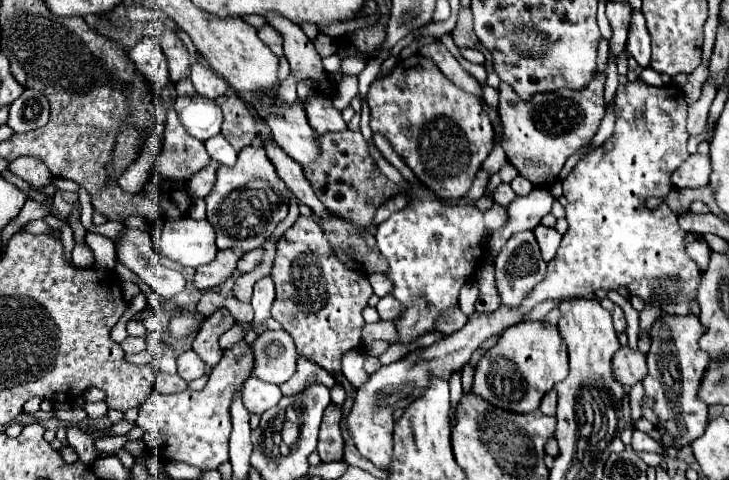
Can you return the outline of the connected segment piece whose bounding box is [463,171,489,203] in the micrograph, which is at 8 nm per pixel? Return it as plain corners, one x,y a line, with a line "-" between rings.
479,171
477,173
477,177
475,177
475,181
473,181
473,187
469,189
469,193
463,197
463,199
467,199
467,201
471,201
471,203
475,203
483,193
485,193
485,187
487,187
487,173
485,171

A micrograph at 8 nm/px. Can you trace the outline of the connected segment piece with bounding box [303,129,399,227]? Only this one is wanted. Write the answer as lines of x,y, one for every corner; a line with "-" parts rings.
343,129
339,133
319,135
319,157
303,165
303,173
307,181
311,181
315,193
319,193
323,205
327,205
331,213
339,213
339,219
345,219
357,227
371,225
375,209
399,193
399,187
377,169
361,131

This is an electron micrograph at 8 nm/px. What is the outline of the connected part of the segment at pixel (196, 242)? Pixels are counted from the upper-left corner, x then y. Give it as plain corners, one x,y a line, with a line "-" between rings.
183,217
183,221
167,221
163,231
155,235
157,247
165,257
179,261
185,267
199,267
211,263
217,255
215,231
207,219
197,221

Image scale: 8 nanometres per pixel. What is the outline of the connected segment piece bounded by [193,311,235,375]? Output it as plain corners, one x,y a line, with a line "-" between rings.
217,311
211,315
207,321
203,321
201,331
193,339
193,351
205,361
207,365
207,375
209,371
219,363
223,357
223,351
219,345
219,338
227,329
235,325
233,317
229,317
225,311

